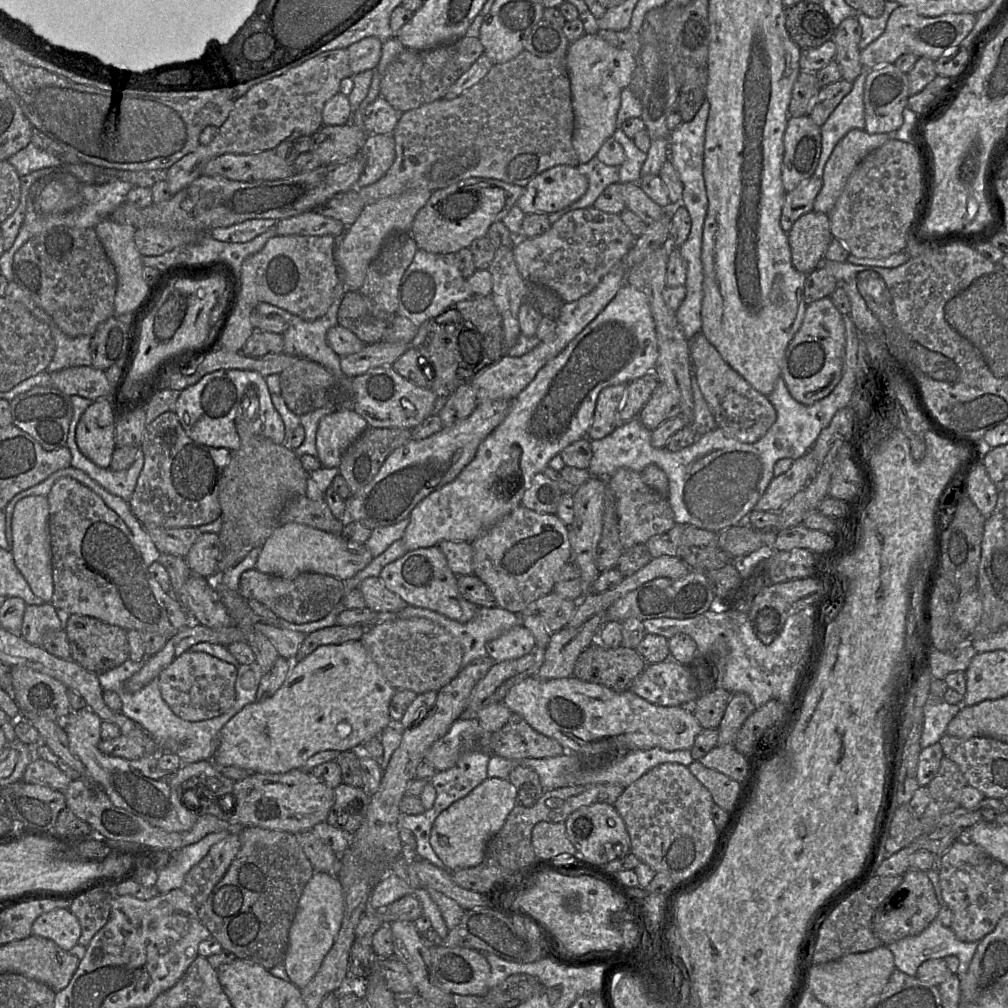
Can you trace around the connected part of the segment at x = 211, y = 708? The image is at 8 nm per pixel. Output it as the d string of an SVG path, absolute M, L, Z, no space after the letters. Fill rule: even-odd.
M186 651L176 657L158 676L161 697L180 719L197 722L218 717L235 701L237 669L205 652Z

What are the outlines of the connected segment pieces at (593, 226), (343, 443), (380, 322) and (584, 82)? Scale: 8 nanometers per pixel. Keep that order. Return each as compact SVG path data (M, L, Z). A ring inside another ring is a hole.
M589 207L565 213L540 236L517 238L513 252L517 269L527 283L544 285L553 290L564 303L571 303L590 293L604 276L624 261L635 240L618 214Z
M354 410L334 411L321 418L316 433L318 460L323 467L339 467L344 451L369 427Z
M347 290L337 312L337 322L364 344L374 344L383 341L396 315L382 310L359 291Z
M584 34L579 40L569 45L565 61L571 84L571 99L574 113L572 144L579 162L585 164L597 155L602 144L617 129L616 118L621 103L621 92L629 87L638 59L627 50L613 47L597 34Z

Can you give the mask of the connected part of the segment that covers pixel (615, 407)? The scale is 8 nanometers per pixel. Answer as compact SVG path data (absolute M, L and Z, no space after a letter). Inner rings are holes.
M615 385L604 388L598 396L592 425L588 431L589 440L599 440L615 430L619 425L618 414L627 385Z

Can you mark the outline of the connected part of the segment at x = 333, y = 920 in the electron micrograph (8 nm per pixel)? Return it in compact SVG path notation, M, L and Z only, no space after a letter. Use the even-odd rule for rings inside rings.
M315 872L306 884L289 930L283 965L290 982L304 988L319 970L341 927L344 914L344 894L336 876Z

